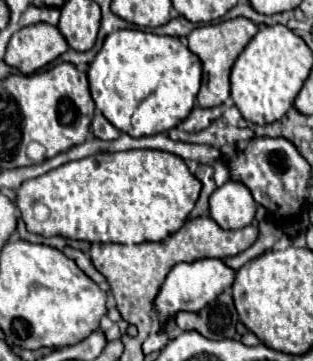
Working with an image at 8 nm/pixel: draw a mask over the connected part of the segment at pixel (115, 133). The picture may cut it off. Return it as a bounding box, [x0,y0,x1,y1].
[91,110,119,140]

